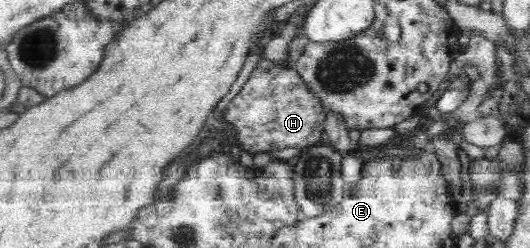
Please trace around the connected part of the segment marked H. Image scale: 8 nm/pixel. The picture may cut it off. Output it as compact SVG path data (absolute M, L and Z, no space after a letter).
M261 57L262 61L254 67L238 95L228 101L228 109L224 115L220 113L220 121L232 125L236 131L239 147L251 154L258 152L272 153L280 151L286 147L316 148L326 144L326 133L324 132L324 123L327 111L323 104L323 98L311 88L311 85L303 78L299 70L295 68L285 68L284 65L276 63L271 59Z

